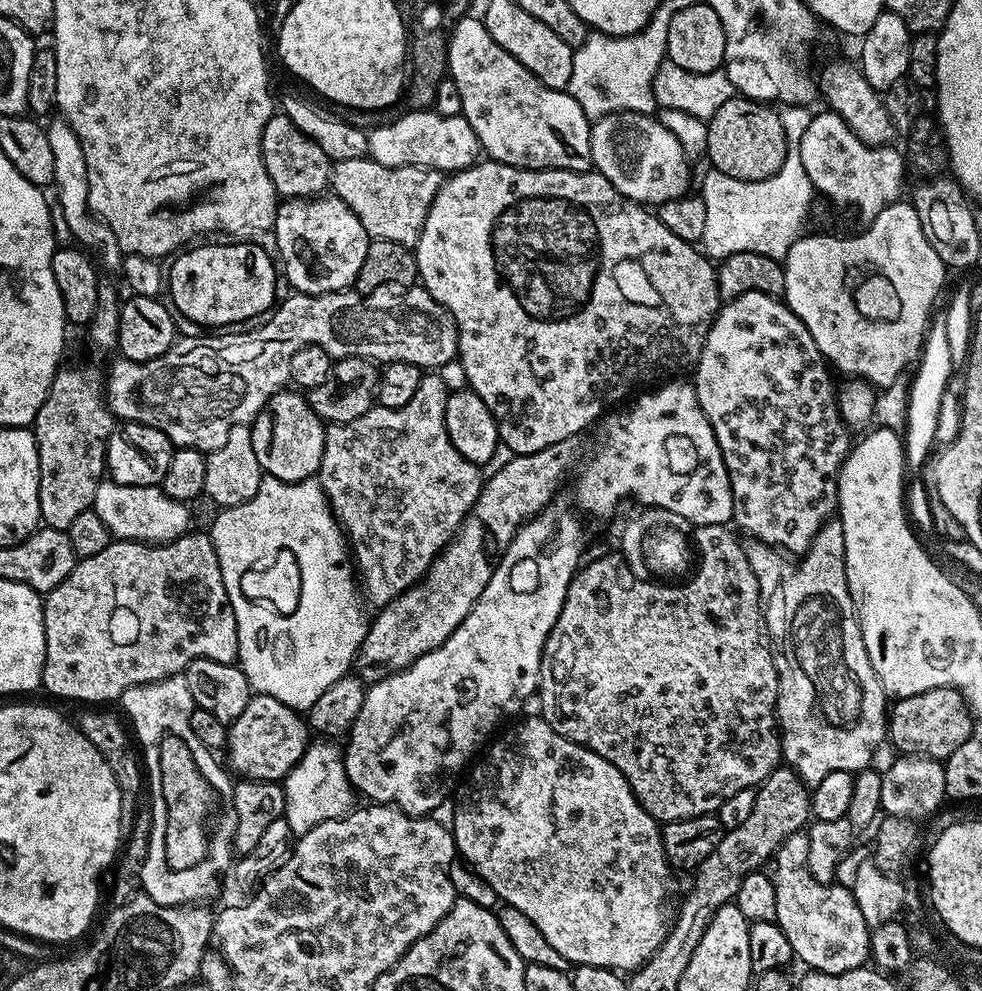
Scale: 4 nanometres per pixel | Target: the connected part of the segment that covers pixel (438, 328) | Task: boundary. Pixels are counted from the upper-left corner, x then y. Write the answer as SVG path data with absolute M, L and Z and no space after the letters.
M408 286L403 290L387 287L367 294L355 290L327 292L321 296L292 294L289 300L282 300L275 305L270 322L253 333L222 337L215 343L208 334L181 336L168 353L145 364L116 358L108 376L106 372L106 399L113 417L120 422L133 420L154 426L154 430L165 432L176 448L196 448L207 454L218 450L218 446L226 442L226 434L230 434L234 426L251 425L257 414L268 405L268 399L289 383L290 358L302 350L302 346L322 346L333 361L360 356L363 360L381 365L392 364L395 360L410 362L421 370L438 370L446 362L457 359L460 350L454 318L422 286Z

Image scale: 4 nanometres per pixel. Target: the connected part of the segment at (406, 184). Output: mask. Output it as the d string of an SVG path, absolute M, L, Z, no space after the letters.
M363 156L335 161L328 182L331 195L354 210L354 218L362 222L362 230L366 230L369 238L398 242L412 250L422 234L430 202L434 202L434 194L440 189L442 173L437 168L418 168L414 164L391 168Z

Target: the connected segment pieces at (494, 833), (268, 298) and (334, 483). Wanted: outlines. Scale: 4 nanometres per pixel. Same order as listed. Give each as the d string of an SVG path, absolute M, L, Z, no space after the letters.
M524 718L520 722L521 724L514 725L505 734L504 740L498 741L496 745L493 743L467 769L468 777L462 780L455 793L456 809L450 831L456 842L457 853L463 857L469 868L474 869L494 889L504 904L522 910L522 914L526 914L526 918L530 918L530 922L534 922L534 926L542 930L546 942L550 942L550 946L554 946L554 950L558 950L558 954L562 954L562 958L566 958L569 965L602 966L621 974L631 974L656 953L658 946L662 946L670 927L668 887L672 884L673 869L670 867L668 855L664 852L661 825L640 805L624 775L610 762L606 762L606 758L591 752L583 744L567 740L549 726L547 719Z
M245 242L245 244L204 244L201 248L191 248L184 250L189 250L189 252L181 251L175 257L177 260L173 262L172 269L169 267L166 272L166 292L167 295L172 295L170 303L178 306L178 310L186 318L213 330L223 324L240 322L244 318L253 318L254 315L262 314L273 307L274 301L277 299L276 276L278 280L278 268L270 253L262 250L259 244L251 242Z
M421 375L418 391L414 394L414 398L410 398L410 402L406 402L406 406L401 408L373 406L369 412L362 414L362 418L354 418L354 422L349 424L333 424L324 433L324 453L322 454L318 479L326 494L328 504L336 519L340 521L340 527L343 528L345 537L350 541L350 556L354 561L355 571L358 573L358 584L362 589L363 599L371 607L373 604L373 609L383 608L385 604L389 604L394 598L401 596L407 588L412 587L413 584L419 584L423 580L428 573L428 567L436 561L440 551L455 536L460 528L460 523L468 517L468 511L474 506L474 502L480 494L481 465L462 458L462 454L458 454L458 450L454 450L454 442L450 442L450 434L446 434L446 402L449 391L450 389L446 386L446 382L442 382L440 375Z

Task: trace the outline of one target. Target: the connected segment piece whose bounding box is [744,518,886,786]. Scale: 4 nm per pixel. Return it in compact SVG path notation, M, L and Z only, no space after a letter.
M830 518L828 521L826 521L823 526L821 526L818 530L818 534L816 535L816 537L812 539L812 544L808 547L807 552L803 553L803 555L801 555L799 559L797 559L800 560L797 562L797 564L791 564L791 562L788 561L791 559L789 559L789 557L785 555L783 551L772 548L769 546L769 544L764 544L760 540L749 539L747 543L744 544L744 553L746 554L746 558L750 562L750 570L754 570L754 574L758 578L758 586L760 587L760 594L762 597L762 620L763 623L766 625L766 640L771 647L772 661L774 662L776 673L778 674L778 686L780 687L780 693L778 694L778 698L776 699L776 715L778 717L778 727L781 731L780 751L782 753L783 763L787 765L787 767L793 768L794 771L796 771L796 773L800 775L800 779L809 786L814 786L818 782L822 782L822 778L826 778L826 774L834 774L835 772L850 772L855 774L858 772L863 772L865 768L869 767L869 765L873 763L872 751L874 751L880 743L885 743L886 740L886 704L884 708L886 697L884 694L884 687L880 684L880 679L878 678L878 674L874 670L874 666L870 666L870 654L866 654L866 642L862 642L862 630L860 629L858 618L856 617L856 607L854 606L854 602L850 598L850 590L848 589L848 583L846 582L846 538L842 534L842 522L838 518Z

